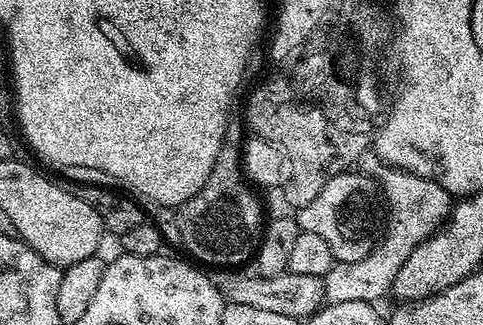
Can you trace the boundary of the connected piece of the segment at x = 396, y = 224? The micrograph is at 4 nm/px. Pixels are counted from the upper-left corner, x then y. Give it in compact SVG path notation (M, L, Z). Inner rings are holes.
M382 168L381 173L376 173L375 179L387 205L387 219L383 224L379 247L374 251L371 262L364 265L365 276L369 280L365 280L363 286L355 288L351 281L343 281L335 294L337 300L365 300L365 288L374 298L380 297L381 292L388 293L399 266L407 262L411 250L415 250L415 246L419 246L432 236L450 214L451 197L447 190L443 190L443 186L410 172L402 172L399 168Z

